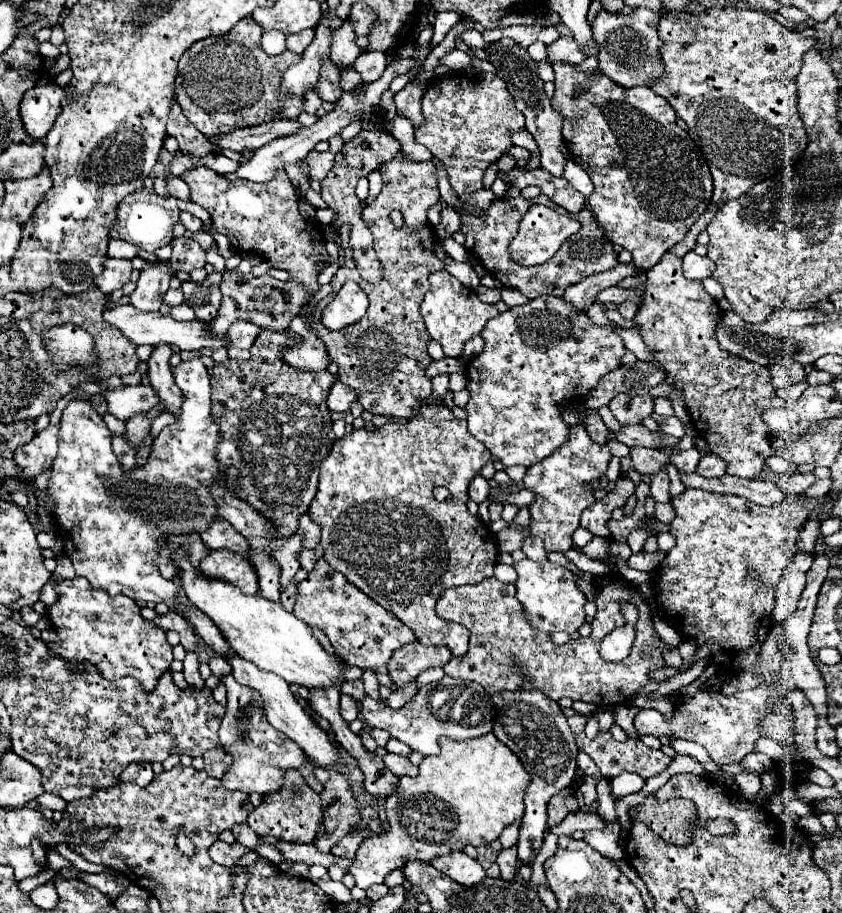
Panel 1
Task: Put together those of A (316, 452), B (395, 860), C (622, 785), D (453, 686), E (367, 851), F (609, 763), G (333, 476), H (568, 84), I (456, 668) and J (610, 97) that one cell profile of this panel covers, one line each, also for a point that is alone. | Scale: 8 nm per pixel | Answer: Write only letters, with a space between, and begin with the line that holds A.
A
B E
C
D
F
G
H J
I

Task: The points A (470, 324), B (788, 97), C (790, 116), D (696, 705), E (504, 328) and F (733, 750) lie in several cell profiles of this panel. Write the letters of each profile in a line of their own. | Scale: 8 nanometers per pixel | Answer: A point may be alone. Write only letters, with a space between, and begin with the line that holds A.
A
B C
D F
E

